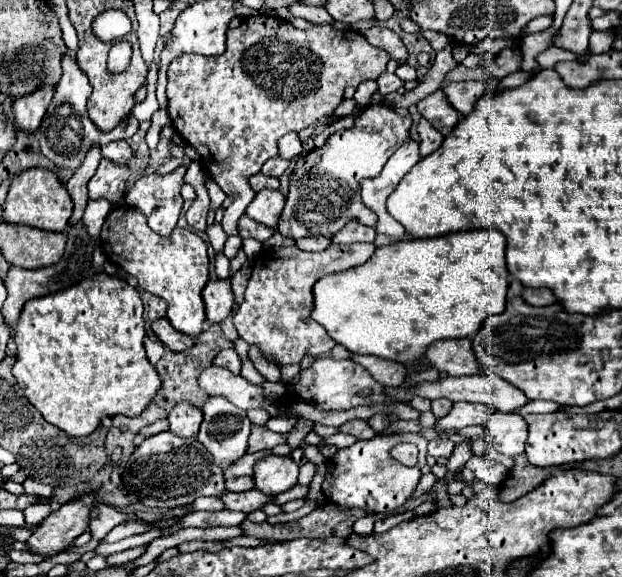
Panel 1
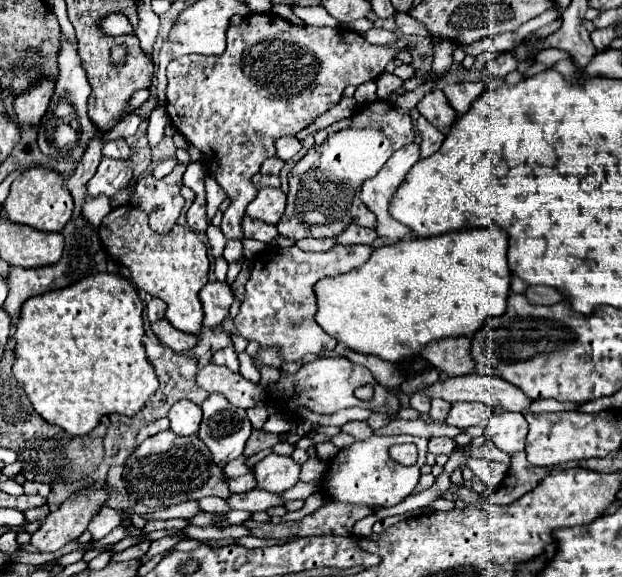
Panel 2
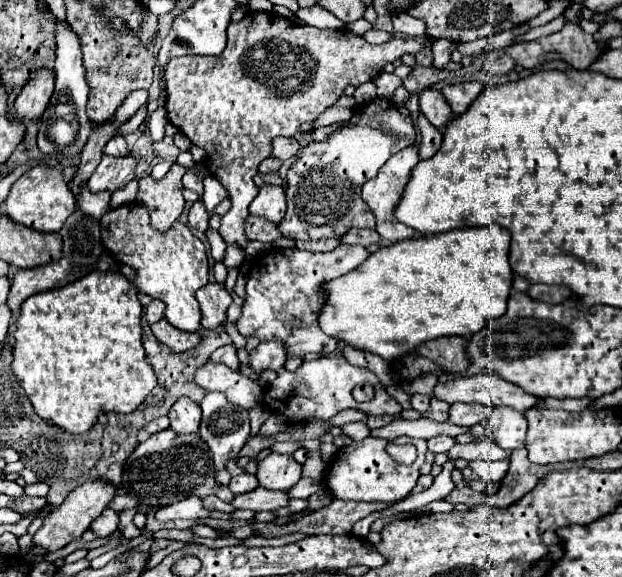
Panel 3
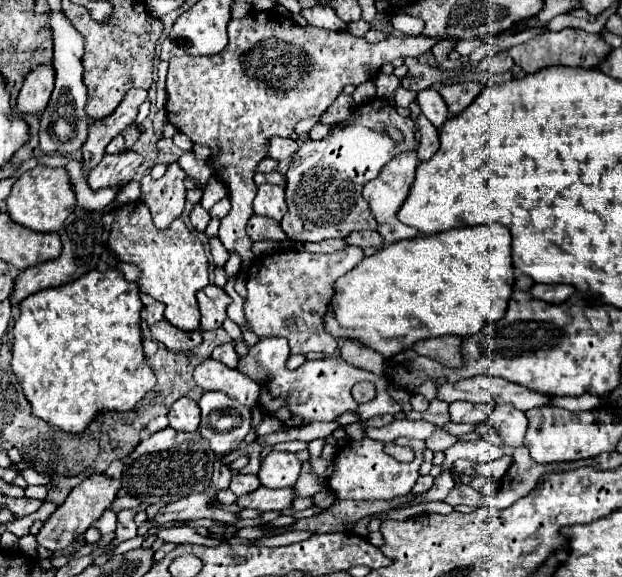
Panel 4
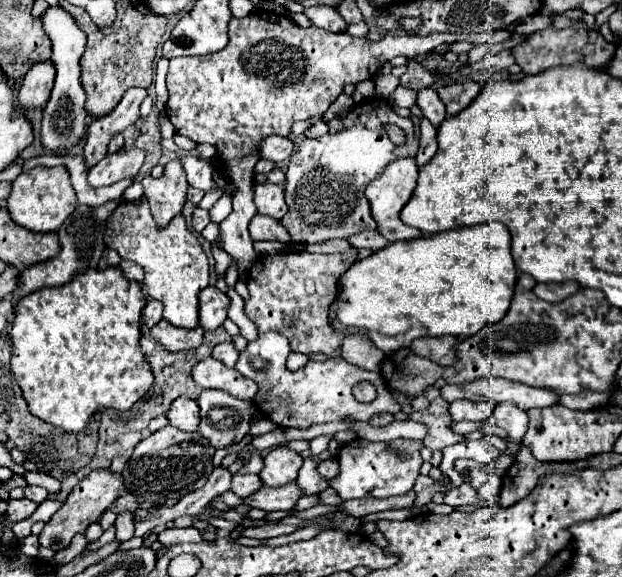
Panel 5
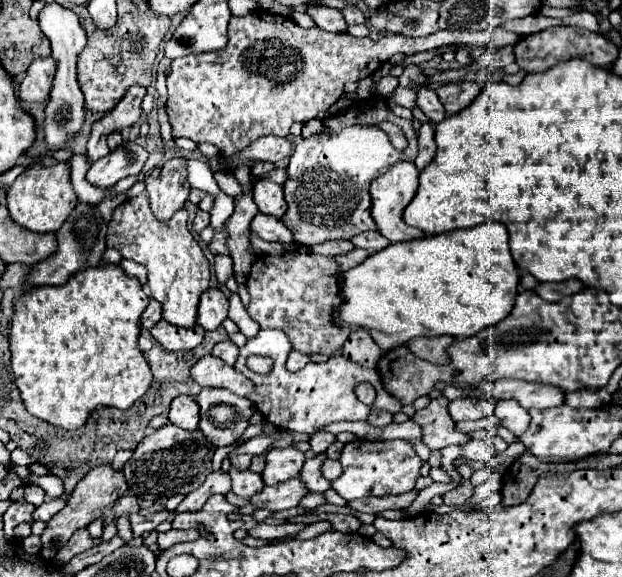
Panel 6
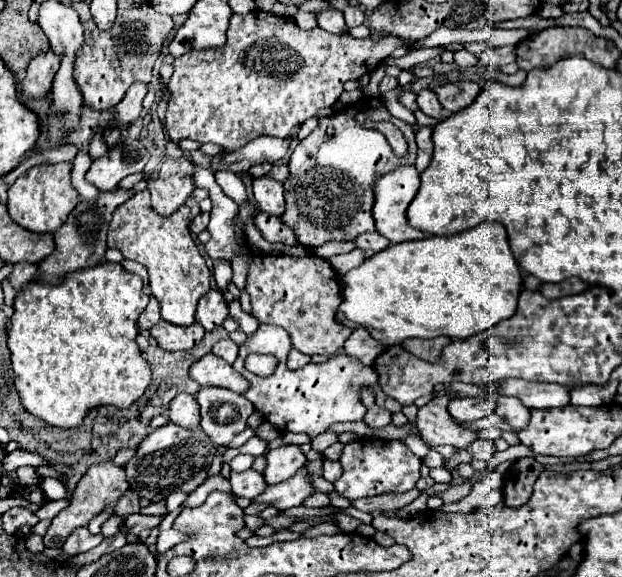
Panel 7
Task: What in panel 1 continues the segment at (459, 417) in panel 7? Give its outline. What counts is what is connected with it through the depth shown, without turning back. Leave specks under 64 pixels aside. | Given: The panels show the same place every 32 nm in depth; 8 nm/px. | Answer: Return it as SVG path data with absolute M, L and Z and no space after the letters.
M456 402L448 416L438 420L440 428L464 428L464 426L476 426L476 424L486 424L490 414L494 412L492 406L486 404L466 404L466 402Z

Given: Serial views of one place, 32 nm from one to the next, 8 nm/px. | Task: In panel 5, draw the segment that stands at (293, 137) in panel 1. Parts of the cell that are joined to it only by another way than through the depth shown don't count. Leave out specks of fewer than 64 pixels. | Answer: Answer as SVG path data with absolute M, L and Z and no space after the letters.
M266 136L258 142L256 154L262 160L272 160L272 162L282 162L286 160L294 150L294 142L282 136Z

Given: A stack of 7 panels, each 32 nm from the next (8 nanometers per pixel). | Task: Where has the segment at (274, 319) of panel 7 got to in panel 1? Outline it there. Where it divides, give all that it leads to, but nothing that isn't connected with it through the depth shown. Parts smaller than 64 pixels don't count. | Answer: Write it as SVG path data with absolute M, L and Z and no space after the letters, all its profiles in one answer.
M332 244L322 252L306 252L296 246L262 252L260 260L256 260L252 266L252 276L246 286L246 298L234 314L234 326L238 334L248 344L256 344L264 354L274 356L280 366L300 364L300 360L308 354L314 358L322 354L328 356L336 342L330 340L326 330L312 320L312 286L326 274L350 270L364 264L374 254L374 250L374 244Z

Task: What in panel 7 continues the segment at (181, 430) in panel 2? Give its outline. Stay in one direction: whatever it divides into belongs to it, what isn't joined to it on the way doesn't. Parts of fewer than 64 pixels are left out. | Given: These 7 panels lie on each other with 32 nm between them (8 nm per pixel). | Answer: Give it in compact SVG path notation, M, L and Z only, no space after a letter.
M178 394L170 402L170 420L182 428L196 428L200 424L200 406L194 396Z

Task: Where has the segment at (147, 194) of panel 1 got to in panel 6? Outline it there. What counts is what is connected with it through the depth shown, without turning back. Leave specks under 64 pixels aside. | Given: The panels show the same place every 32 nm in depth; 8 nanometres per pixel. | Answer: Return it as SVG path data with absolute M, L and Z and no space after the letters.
M170 158L162 164L158 178L146 178L144 182L156 218L170 220L184 206L192 188L188 182L188 160Z

